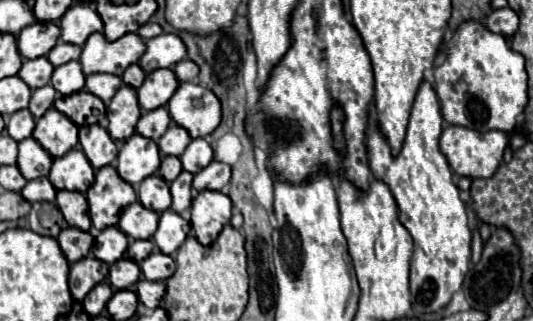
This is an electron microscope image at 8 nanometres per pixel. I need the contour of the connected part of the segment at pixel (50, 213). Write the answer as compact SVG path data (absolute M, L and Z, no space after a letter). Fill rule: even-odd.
M34 202L28 218L30 218L30 228L42 236L56 238L58 232L68 226L54 202Z

